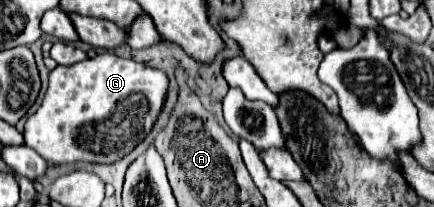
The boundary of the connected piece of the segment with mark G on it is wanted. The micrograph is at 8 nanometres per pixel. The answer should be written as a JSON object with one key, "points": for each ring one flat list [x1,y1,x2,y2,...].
{"points":[[102,52,94,58,72,66,56,66,50,72,50,84,42,106,26,120,24,140,50,164,114,164,132,152,154,128,168,94,168,76,162,70,134,62,132,58,120,58,112,52]]}

